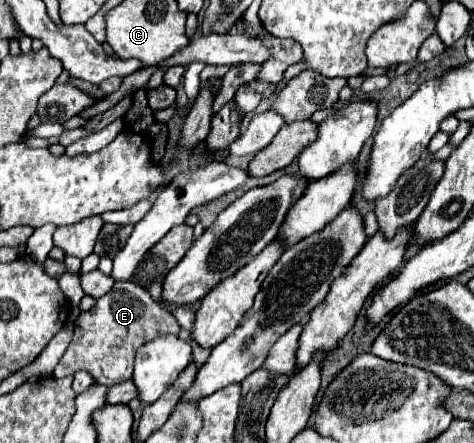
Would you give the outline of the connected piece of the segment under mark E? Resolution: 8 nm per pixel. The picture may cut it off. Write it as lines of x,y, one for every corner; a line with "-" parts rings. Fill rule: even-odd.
117,281
103,297
97,299
95,307
87,313
81,313
75,321
75,335
61,357
59,365
55,367
55,377
67,377
81,369
89,371
97,383
115,385
131,379
133,373
133,355
135,349
159,335
179,333
177,319
161,309
153,299
151,293
133,281

